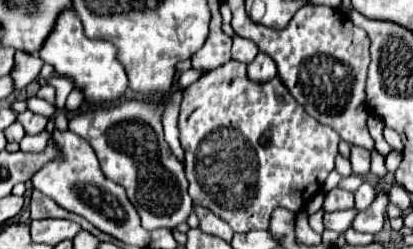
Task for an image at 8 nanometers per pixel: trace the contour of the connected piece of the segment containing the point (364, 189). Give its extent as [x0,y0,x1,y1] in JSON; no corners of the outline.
[356,181,374,211]

